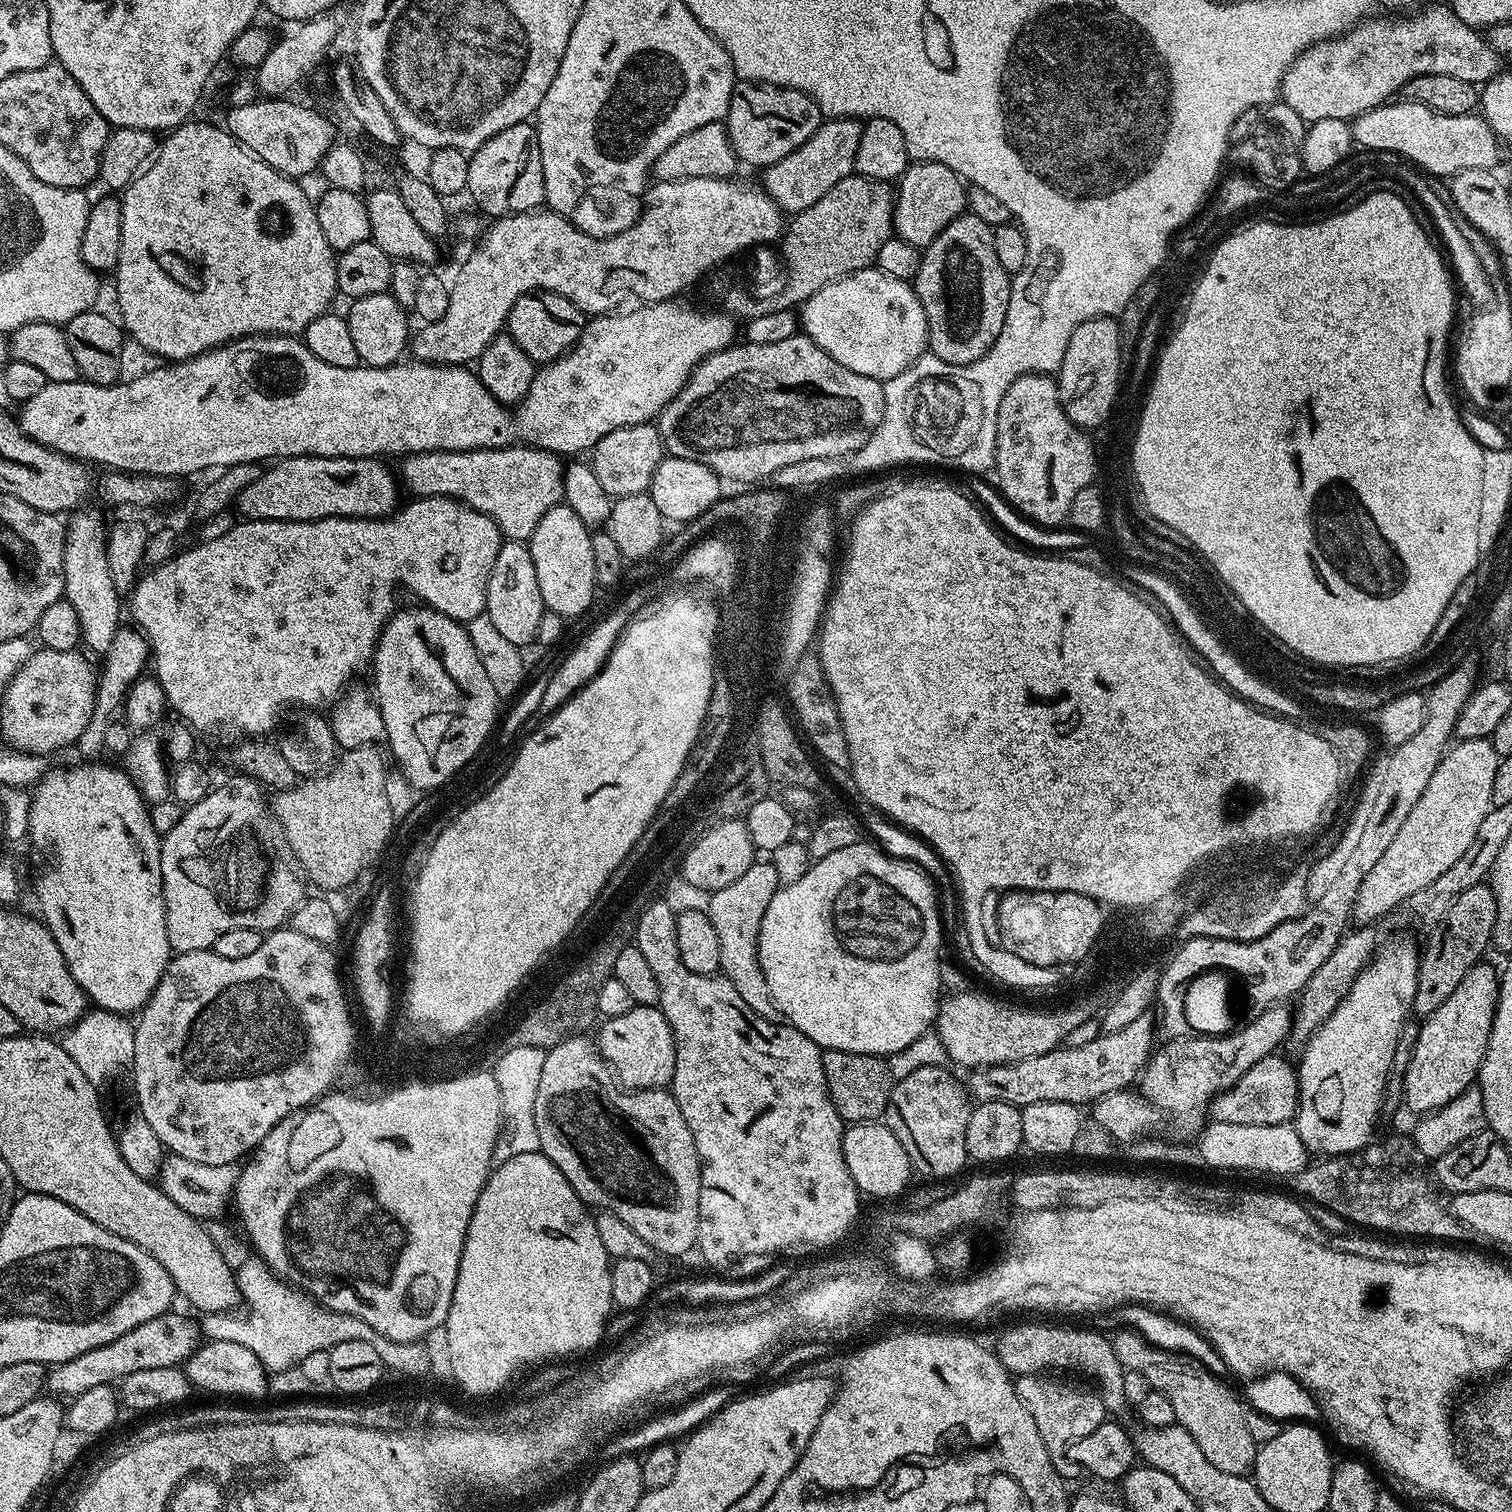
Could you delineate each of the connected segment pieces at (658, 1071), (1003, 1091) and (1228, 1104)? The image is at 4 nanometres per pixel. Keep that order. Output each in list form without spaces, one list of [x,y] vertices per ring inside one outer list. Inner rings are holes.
[[[637,1006],[626,1014],[609,1016],[600,1028],[598,1047],[601,1056],[612,1065],[619,1081],[625,1088],[668,1088],[674,1078],[676,1043],[670,1022],[656,1006]]]
[[[1151,1011],[1142,1014],[1142,1018],[1134,1018],[1130,1026],[1117,1032],[1104,1032],[1096,1036],[1094,1042],[1086,1042],[1086,1046],[1061,1046],[1017,1064],[999,1064],[993,1068],[969,1071],[966,1079],[969,1097],[976,1102],[997,1100],[1017,1106],[1034,1102],[1070,1102],[1077,1106],[1091,1106],[1110,1094],[1131,1089],[1152,1059],[1157,1043],[1154,1016]]]
[[[1280,1054],[1262,1058],[1233,1088],[1228,1088],[1212,1101],[1211,1119],[1215,1122],[1234,1122],[1234,1126],[1278,1126],[1289,1123],[1295,1117],[1296,1107],[1300,1105],[1300,1078],[1297,1069]]]

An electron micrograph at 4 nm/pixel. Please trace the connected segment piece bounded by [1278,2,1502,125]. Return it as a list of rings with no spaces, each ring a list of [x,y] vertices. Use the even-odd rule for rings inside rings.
[[[1447,3],[1432,4],[1425,12],[1419,12],[1412,14],[1417,16],[1412,16],[1409,20],[1365,18],[1331,40],[1311,44],[1284,72],[1279,99],[1290,106],[1290,110],[1295,110],[1309,125],[1322,118],[1338,118],[1351,122],[1371,108],[1389,103],[1397,95],[1395,92],[1399,88],[1400,91],[1407,89],[1408,83],[1419,76],[1450,74],[1450,78],[1462,78],[1462,82],[1482,86],[1501,71],[1502,59],[1499,54],[1489,46],[1477,29],[1462,22]]]

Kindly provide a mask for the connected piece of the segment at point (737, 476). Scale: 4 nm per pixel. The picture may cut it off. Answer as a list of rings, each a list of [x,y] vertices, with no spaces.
[[[797,334],[784,339],[783,342],[774,342],[770,346],[740,342],[731,348],[724,348],[722,351],[706,357],[692,371],[691,378],[687,380],[679,394],[661,410],[658,417],[658,427],[667,455],[702,462],[706,466],[710,466],[710,470],[714,470],[717,476],[725,481],[767,481],[778,470],[782,470],[782,466],[790,466],[790,462],[806,462],[806,458],[848,456],[851,452],[857,452],[872,437],[874,430],[882,422],[883,413],[884,384],[881,381],[870,378],[866,374],[854,374],[854,370],[846,370],[846,366],[842,366],[842,362],[834,362],[834,358],[830,358],[830,354],[826,354],[826,350],[822,350],[822,346],[815,344],[810,337]]]

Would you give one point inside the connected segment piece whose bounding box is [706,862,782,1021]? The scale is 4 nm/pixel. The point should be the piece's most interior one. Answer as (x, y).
(736, 911)

